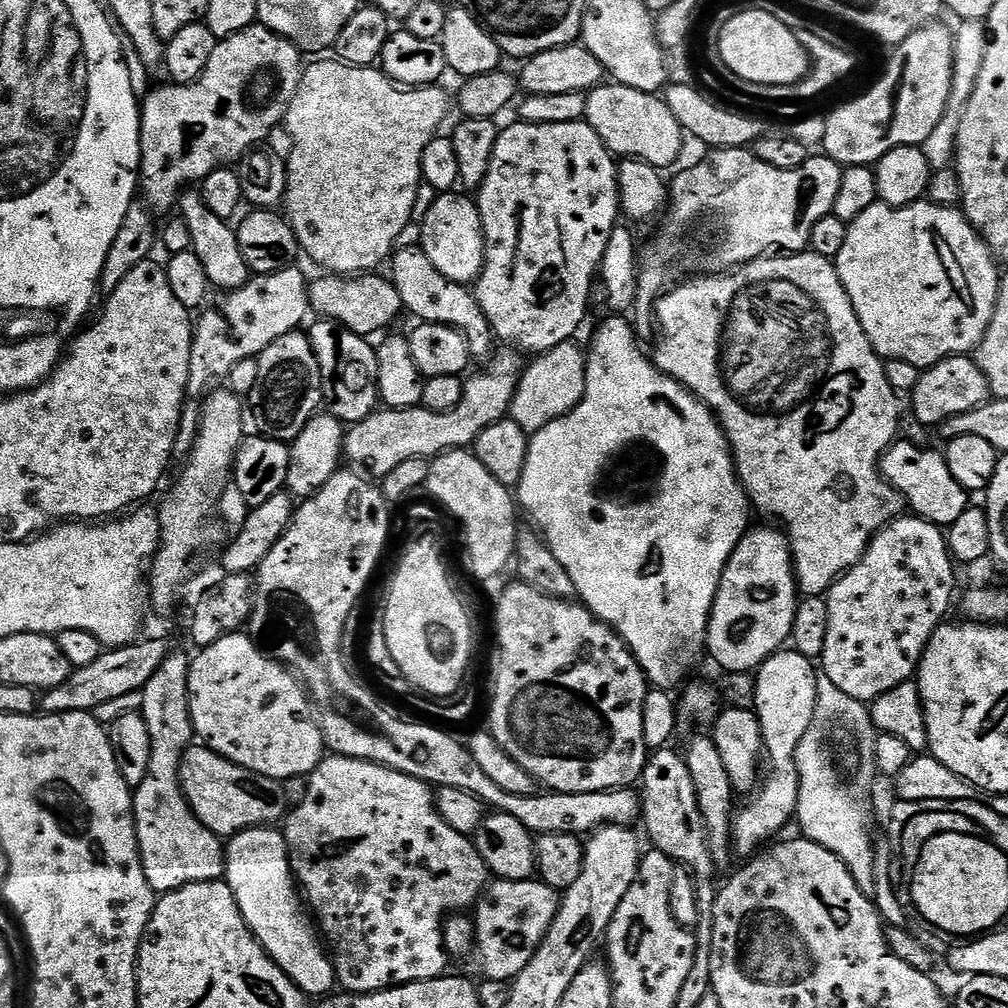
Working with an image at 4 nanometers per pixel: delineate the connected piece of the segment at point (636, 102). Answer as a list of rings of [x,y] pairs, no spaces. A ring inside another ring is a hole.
[[[604,82],[591,89],[586,96],[584,120],[602,138],[609,152],[616,158],[631,158],[665,170],[680,156],[686,133],[670,106],[659,95],[634,90],[625,84]]]

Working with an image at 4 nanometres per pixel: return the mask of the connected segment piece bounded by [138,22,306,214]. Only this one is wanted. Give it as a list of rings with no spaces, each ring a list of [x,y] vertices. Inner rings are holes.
[[[257,22],[238,34],[217,39],[214,54],[210,54],[210,62],[206,62],[206,70],[192,84],[168,82],[165,88],[153,87],[143,97],[140,109],[138,188],[143,203],[153,213],[171,213],[177,207],[185,186],[204,180],[206,174],[216,168],[235,165],[247,152],[263,145],[267,141],[264,139],[275,128],[281,127],[290,102],[298,90],[306,67],[305,61],[300,59],[300,49]]]

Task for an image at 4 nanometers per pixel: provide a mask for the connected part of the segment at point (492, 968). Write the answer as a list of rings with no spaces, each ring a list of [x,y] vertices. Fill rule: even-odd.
[[[493,879],[484,889],[478,903],[474,908],[476,921],[476,946],[474,949],[474,961],[476,968],[481,972],[484,980],[503,980],[511,982],[516,975],[530,962],[530,958],[536,953],[536,947],[544,941],[544,936],[550,930],[550,926],[556,917],[556,911],[560,909],[561,893],[551,888],[549,884],[539,879],[531,880],[501,880]]]

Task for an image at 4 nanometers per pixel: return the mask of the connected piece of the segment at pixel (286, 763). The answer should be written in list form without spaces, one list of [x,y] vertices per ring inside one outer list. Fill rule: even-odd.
[[[237,630],[199,649],[188,666],[188,697],[195,735],[219,756],[258,774],[287,782],[311,776],[326,755],[324,731],[301,681],[281,661],[273,658],[251,635]]]

